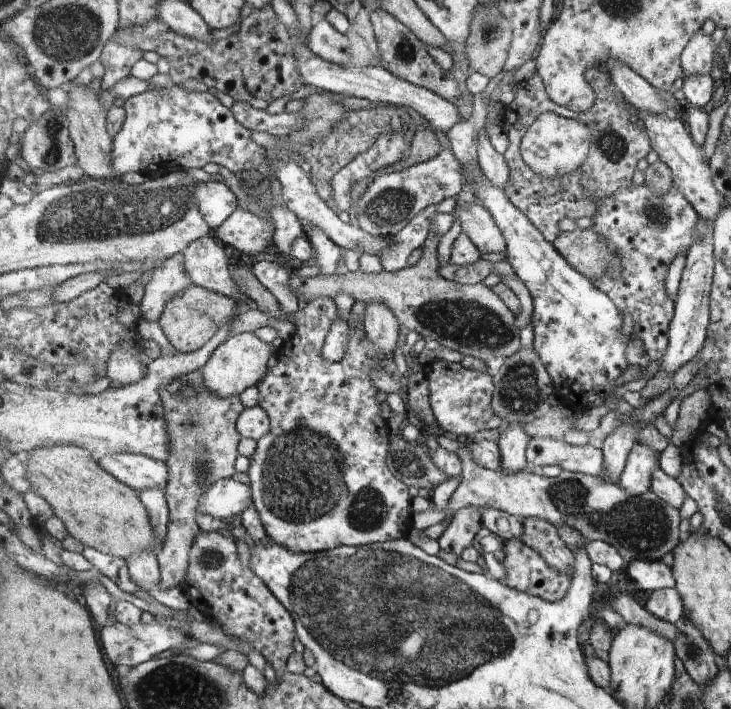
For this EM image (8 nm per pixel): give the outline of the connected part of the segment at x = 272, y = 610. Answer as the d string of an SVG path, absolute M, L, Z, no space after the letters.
M201 531L197 533L190 554L190 565L182 588L190 596L194 611L202 616L210 616L219 625L226 626L227 631L237 635L240 639L249 641L253 648L260 650L268 661L271 661L276 669L276 674L288 667L289 656L293 648L293 640L298 638L296 622L292 612L285 608L284 603L273 594L273 591L255 574L249 567L243 566L237 556L236 539L223 536L221 532Z

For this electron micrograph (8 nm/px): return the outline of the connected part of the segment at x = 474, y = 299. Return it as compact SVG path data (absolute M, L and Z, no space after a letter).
M431 231L424 242L420 260L398 271L383 270L369 275L356 270L343 274L318 274L316 277L306 277L296 270L290 275L288 287L297 296L302 296L306 304L326 296L335 298L341 292L367 305L384 304L396 314L400 324L409 331L414 330L426 340L433 339L463 356L473 356L495 367L522 348L521 328L518 326L516 314L513 314L509 306L485 284L463 285L440 276L437 271L439 239L441 237Z

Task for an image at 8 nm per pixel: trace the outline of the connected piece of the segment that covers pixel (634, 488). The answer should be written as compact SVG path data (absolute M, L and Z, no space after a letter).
M637 443L632 448L625 470L617 482L619 486L631 495L651 491L652 474L660 466L660 456L661 452Z

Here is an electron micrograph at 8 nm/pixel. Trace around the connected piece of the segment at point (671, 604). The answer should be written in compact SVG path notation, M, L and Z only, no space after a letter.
M676 588L653 591L645 608L657 618L673 624L679 623L686 616L682 596Z

